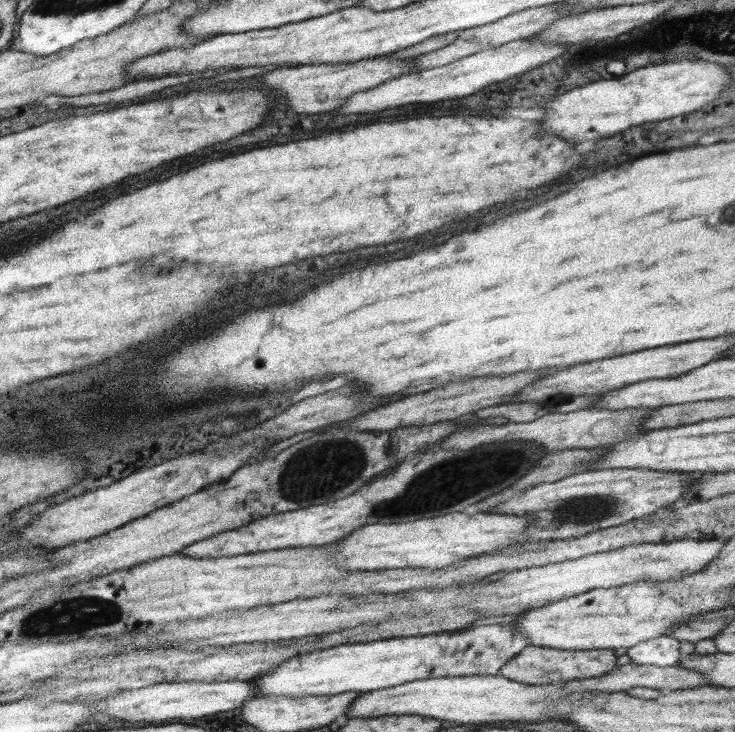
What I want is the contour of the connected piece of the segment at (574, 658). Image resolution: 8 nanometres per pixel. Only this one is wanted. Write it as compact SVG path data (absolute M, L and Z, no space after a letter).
M525 646L520 654L516 654L500 671L504 678L524 684L548 684L567 682L574 679L602 676L617 668L615 652L612 649L593 650L558 650L546 649L545 646Z

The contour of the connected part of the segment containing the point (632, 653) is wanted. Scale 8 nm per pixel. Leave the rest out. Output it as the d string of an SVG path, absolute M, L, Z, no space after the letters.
M660 636L631 646L626 655L634 664L668 667L679 663L679 646L675 638Z

